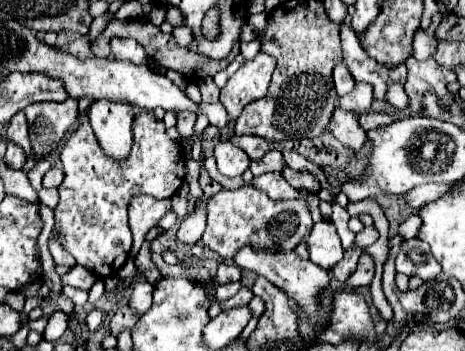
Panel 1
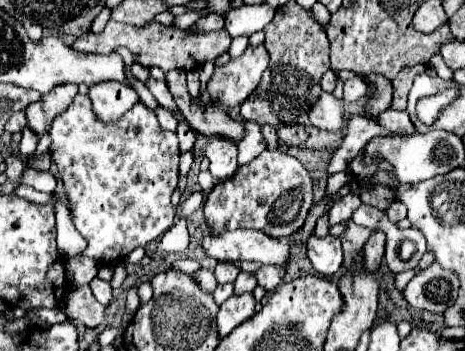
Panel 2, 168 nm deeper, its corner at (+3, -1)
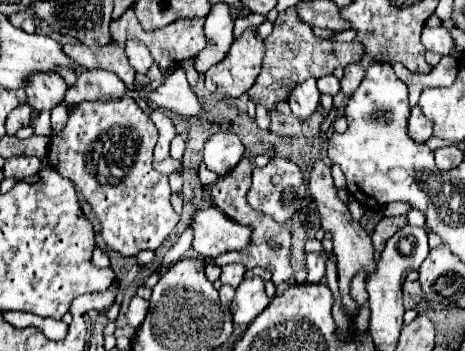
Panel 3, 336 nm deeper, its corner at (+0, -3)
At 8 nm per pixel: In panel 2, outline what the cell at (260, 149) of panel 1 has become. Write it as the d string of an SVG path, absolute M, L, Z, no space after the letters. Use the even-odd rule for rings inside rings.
M173 69L167 73L167 87L173 95L173 101L177 109L183 113L185 121L203 135L221 135L231 141L241 141L245 135L243 123L233 121L223 109L209 103L205 109L201 109L199 103L191 101L187 87L185 87L185 71Z

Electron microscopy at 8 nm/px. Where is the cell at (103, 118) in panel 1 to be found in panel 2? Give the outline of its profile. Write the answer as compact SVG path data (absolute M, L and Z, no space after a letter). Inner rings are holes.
M119 81L91 85L87 95L93 101L93 111L101 121L117 121L125 111L129 111L139 101L137 93L129 89L129 85L121 85Z

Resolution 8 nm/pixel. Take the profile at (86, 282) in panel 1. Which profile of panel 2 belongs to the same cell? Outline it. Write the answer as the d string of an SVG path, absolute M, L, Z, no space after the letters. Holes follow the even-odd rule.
M95 277L95 279L91 281L91 291L93 291L95 299L97 299L99 303L103 303L103 305L107 305L107 303L113 299L113 295L111 295L111 285L109 285L107 281L99 279L99 277Z

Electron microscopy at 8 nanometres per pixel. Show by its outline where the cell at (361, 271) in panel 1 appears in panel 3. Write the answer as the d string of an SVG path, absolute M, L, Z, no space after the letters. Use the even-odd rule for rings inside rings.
M382 217L380 223L376 225L376 229L372 231L372 243L374 243L374 249L376 253L382 253L384 251L384 245L386 241L406 225L406 217Z

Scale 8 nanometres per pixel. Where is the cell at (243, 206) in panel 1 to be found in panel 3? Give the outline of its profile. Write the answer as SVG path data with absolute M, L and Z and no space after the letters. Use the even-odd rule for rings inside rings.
M272 157L266 167L254 167L252 187L248 191L248 205L254 211L262 211L278 223L292 219L302 205L306 205L306 183L300 167L284 157Z

